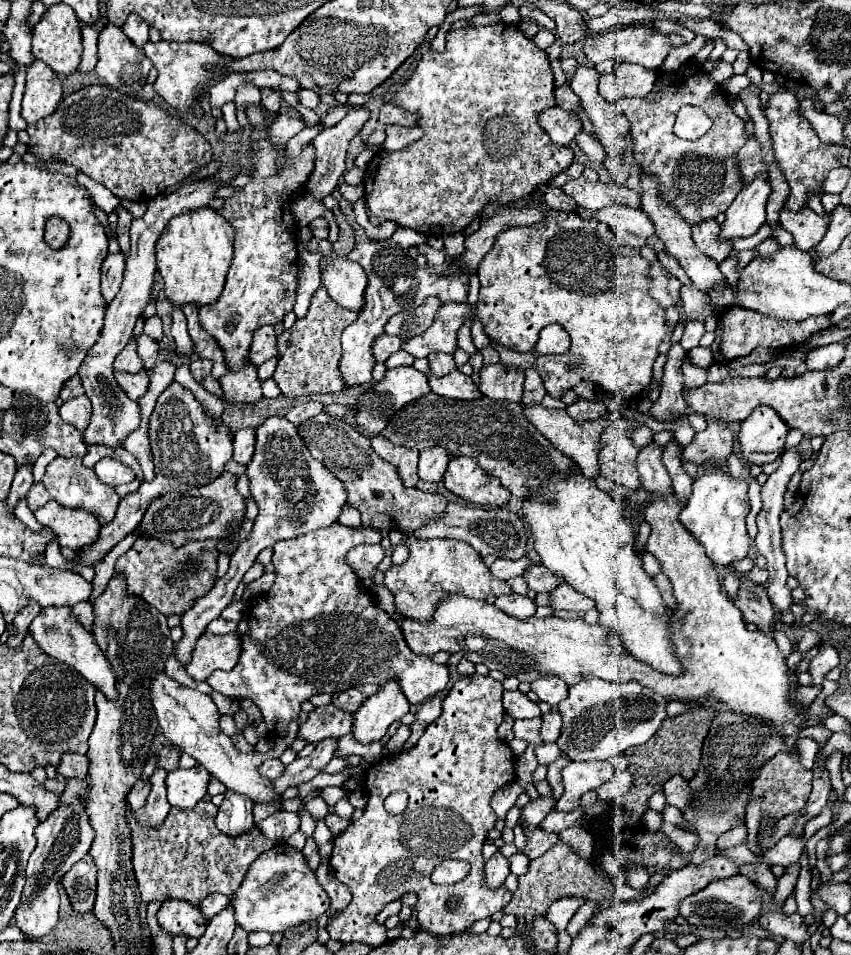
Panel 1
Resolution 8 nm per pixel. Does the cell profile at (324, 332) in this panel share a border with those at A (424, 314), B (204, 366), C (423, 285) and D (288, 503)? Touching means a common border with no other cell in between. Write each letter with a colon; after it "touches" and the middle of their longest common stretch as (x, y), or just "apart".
A: apart
B: apart
C: touches (342, 350)
D: apart

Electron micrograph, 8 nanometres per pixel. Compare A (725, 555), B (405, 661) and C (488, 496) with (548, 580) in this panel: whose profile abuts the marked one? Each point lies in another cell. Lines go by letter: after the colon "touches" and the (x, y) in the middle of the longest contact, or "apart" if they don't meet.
A: apart
B: apart
C: apart

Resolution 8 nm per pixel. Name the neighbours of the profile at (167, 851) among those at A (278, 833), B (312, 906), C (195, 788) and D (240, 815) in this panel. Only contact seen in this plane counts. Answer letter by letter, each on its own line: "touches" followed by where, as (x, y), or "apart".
A: touches (264, 834)
B: touches (250, 866)
C: touches (186, 808)
D: touches (226, 834)

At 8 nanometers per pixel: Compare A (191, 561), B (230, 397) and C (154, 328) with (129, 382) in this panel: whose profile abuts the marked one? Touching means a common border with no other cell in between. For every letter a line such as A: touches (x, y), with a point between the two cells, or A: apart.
A: apart
B: apart
C: apart

